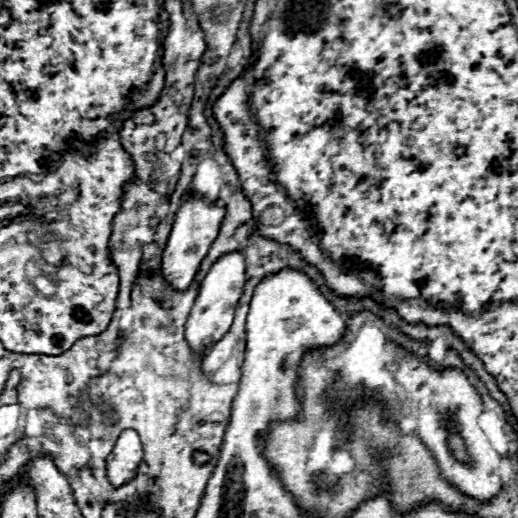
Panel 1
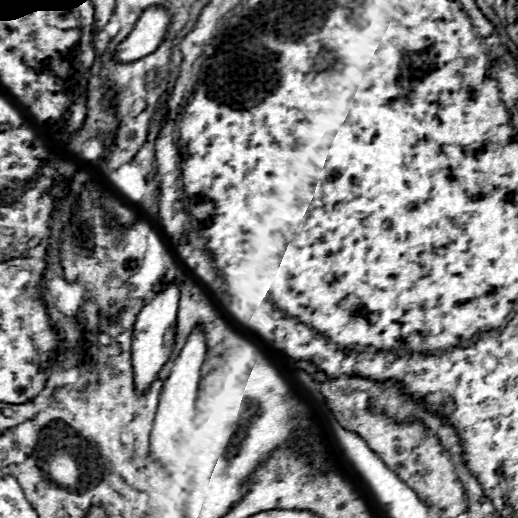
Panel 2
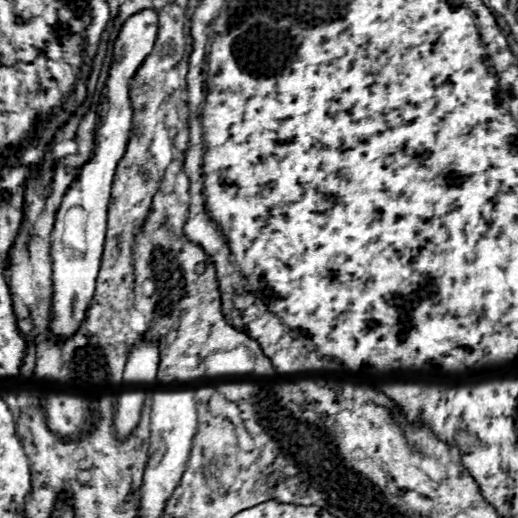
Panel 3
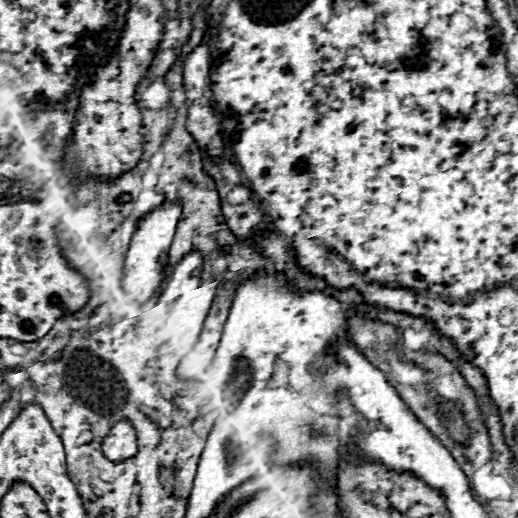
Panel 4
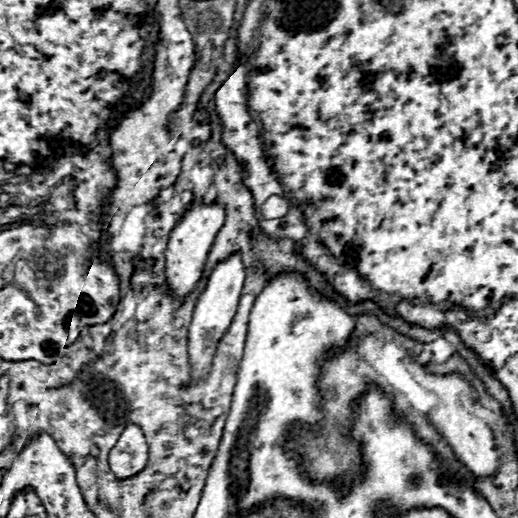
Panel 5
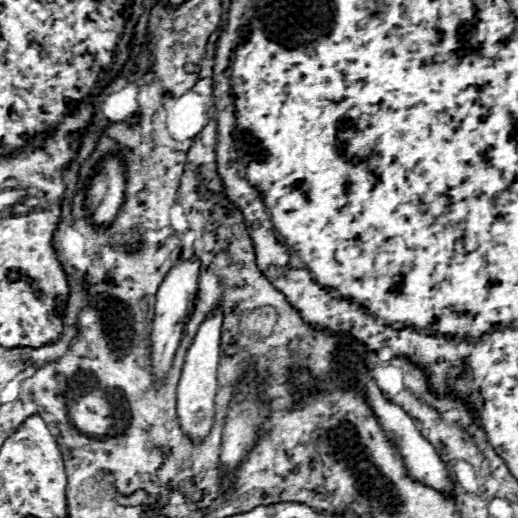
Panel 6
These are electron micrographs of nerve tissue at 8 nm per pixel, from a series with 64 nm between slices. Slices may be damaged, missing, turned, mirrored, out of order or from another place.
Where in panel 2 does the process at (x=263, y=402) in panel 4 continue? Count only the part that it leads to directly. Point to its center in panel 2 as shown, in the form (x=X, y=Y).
(x=272, y=395)

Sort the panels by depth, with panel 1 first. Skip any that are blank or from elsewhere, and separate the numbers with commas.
1, 5, 4, 2, 6, 3

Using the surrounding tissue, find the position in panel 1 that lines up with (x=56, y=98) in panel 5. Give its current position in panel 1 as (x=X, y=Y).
(x=60, y=90)

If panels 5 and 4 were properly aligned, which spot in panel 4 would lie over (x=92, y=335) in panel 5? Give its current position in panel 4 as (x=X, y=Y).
(x=64, y=332)

